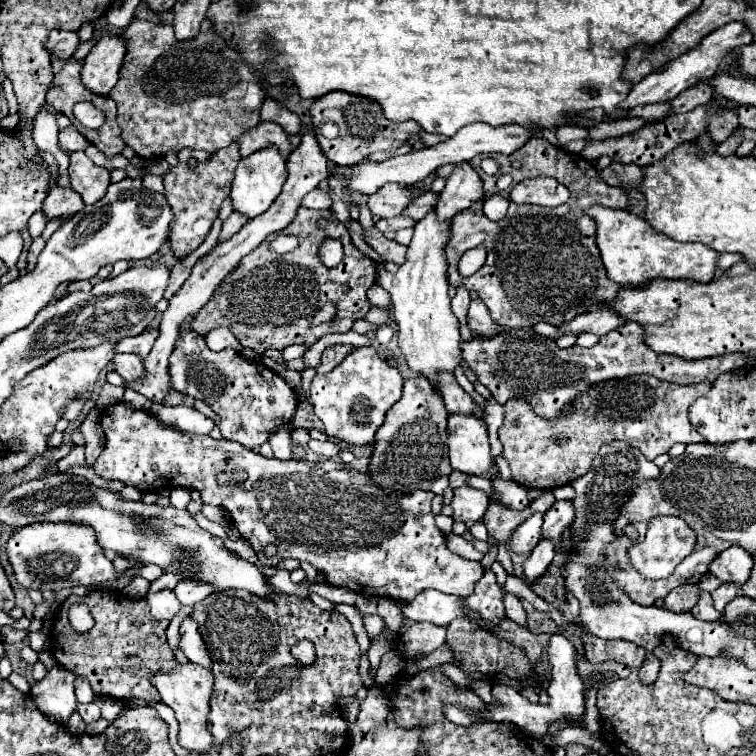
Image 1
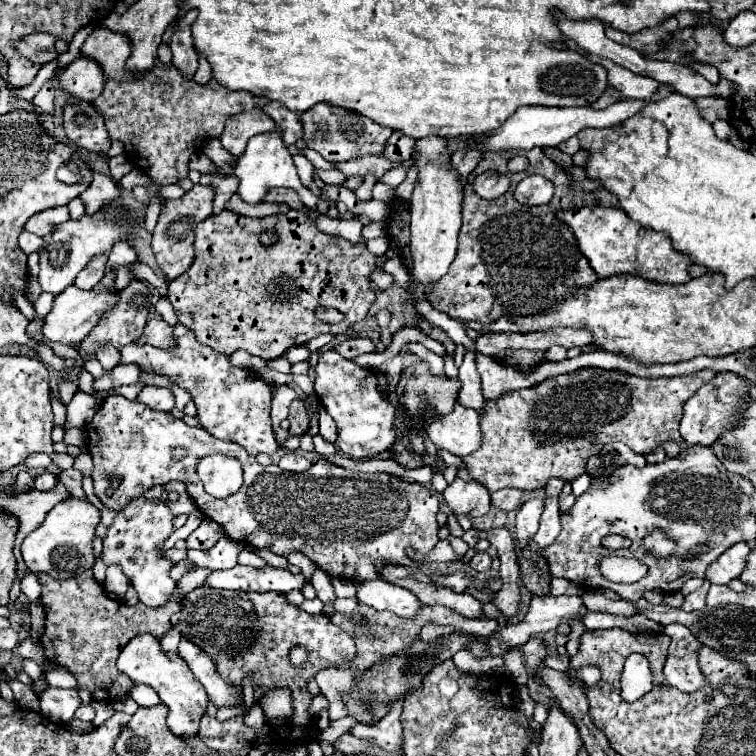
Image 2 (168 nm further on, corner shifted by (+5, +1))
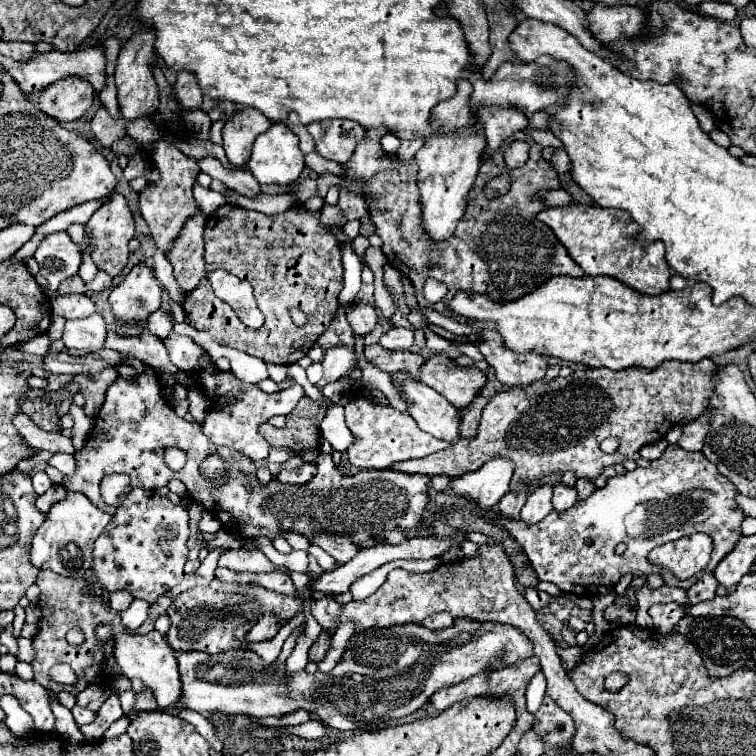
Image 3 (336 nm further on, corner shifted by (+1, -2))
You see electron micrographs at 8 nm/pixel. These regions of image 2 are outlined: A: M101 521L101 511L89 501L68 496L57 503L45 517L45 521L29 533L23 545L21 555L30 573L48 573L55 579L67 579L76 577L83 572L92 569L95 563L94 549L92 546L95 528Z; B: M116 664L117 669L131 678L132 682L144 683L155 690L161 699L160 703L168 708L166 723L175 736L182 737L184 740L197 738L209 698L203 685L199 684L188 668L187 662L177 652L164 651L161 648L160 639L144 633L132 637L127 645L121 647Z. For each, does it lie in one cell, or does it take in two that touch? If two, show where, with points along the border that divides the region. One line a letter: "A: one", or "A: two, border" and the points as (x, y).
A: one
B: one

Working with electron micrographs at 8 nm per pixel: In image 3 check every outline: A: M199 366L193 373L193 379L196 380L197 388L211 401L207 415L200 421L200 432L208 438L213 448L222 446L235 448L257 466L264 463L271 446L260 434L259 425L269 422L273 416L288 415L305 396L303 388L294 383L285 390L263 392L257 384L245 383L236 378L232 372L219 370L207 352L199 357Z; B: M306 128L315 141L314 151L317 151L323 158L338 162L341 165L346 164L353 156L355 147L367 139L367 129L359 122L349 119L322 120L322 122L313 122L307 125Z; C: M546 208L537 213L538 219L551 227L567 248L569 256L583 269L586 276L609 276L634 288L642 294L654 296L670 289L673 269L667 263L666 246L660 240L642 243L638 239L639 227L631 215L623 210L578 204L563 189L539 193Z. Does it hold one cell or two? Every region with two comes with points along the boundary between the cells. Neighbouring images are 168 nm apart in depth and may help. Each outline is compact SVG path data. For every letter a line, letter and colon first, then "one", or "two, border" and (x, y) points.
A: one
B: one
C: two, border (575, 203), (560, 206), (546, 207)

